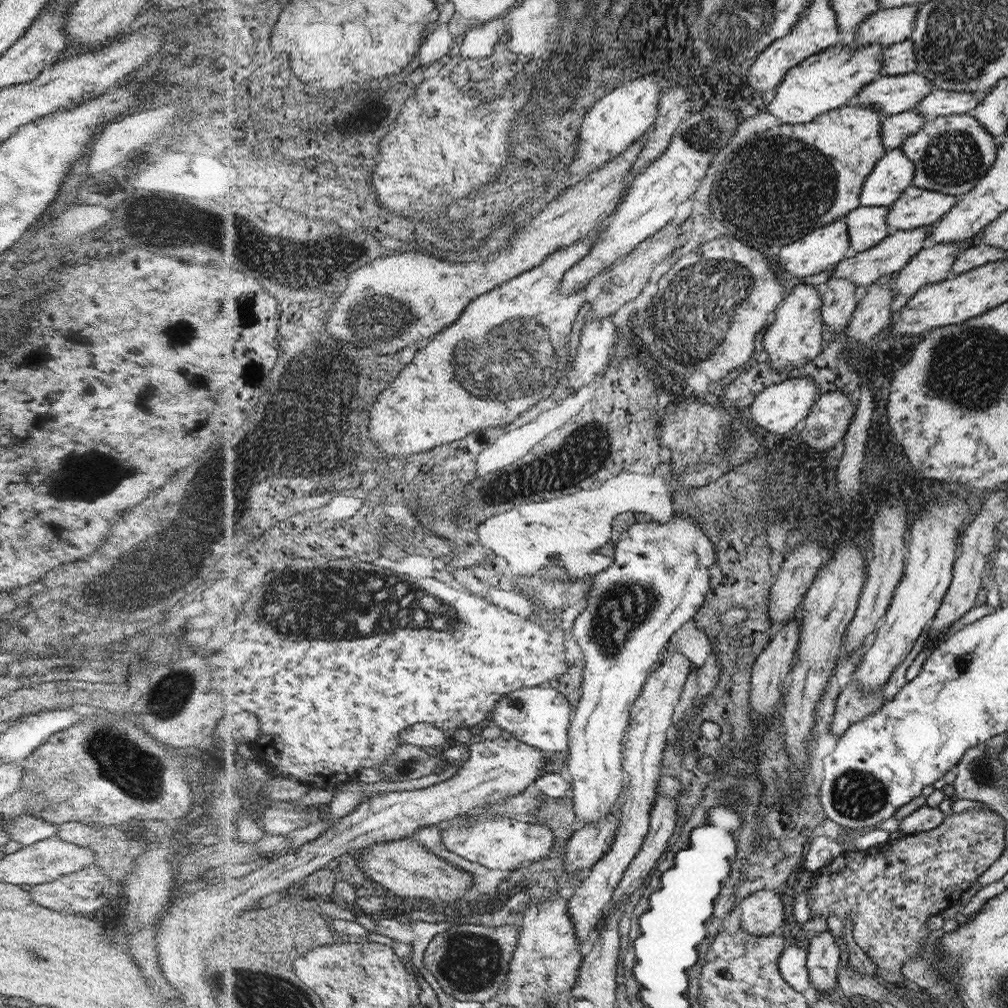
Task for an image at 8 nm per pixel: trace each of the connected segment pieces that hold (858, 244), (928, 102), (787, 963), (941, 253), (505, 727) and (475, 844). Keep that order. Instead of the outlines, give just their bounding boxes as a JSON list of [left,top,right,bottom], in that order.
[[846,206,890,253],[914,88,982,120],[779,945,810,992],[893,243,962,298],[490,686,573,755],[442,817,555,870]]

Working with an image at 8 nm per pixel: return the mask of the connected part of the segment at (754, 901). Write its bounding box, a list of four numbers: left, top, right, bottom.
[740,889,784,936]

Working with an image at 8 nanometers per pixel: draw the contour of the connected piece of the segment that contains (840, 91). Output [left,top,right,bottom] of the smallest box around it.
[768,42,883,124]

